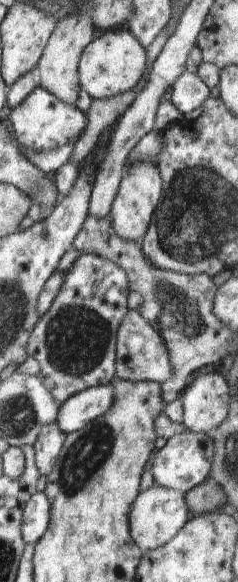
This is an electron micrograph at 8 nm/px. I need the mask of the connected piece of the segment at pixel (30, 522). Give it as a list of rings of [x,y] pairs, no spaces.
[[[36,492],[26,502],[22,514],[21,534],[25,545],[35,546],[46,533],[50,521],[50,502],[44,492]]]

